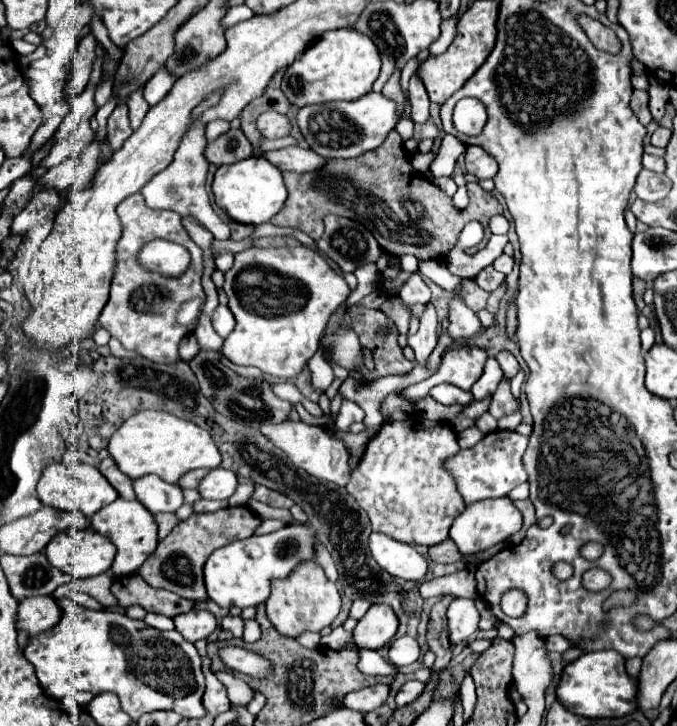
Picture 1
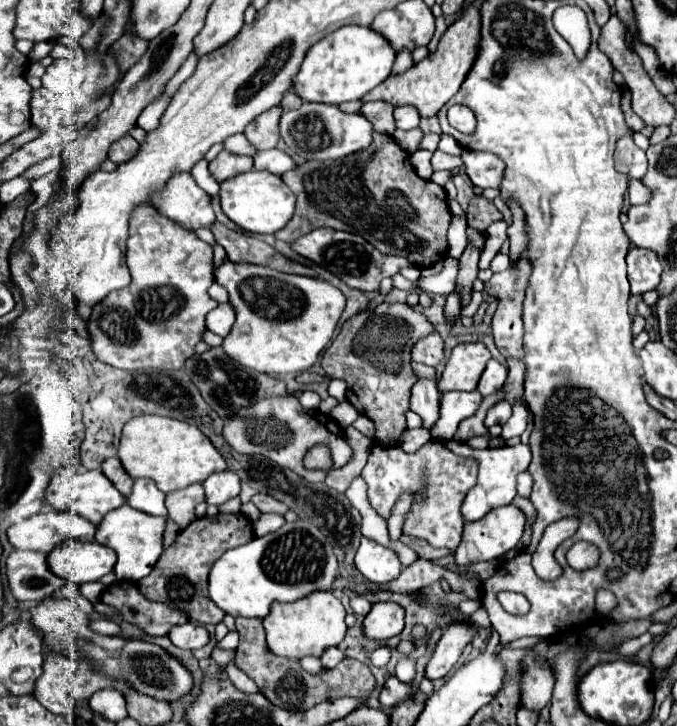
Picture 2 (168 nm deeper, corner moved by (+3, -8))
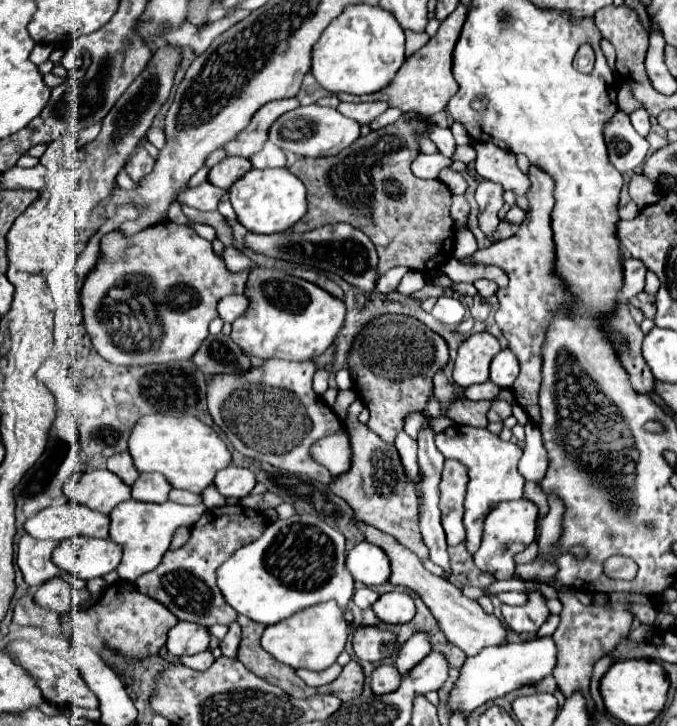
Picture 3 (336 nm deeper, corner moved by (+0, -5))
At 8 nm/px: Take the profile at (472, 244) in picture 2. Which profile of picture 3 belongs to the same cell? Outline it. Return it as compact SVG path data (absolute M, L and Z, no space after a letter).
M483 180L479 182L477 186L477 192L475 192L475 200L481 208L481 214L479 214L479 226L485 234L493 234L497 230L497 224L499 224L499 216L497 212L501 210L501 206L505 204L503 200L503 186L497 184L497 182L489 182L489 180Z

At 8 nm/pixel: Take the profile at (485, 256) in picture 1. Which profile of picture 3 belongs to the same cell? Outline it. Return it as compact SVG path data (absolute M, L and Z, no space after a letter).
M475 280L473 286L477 288L479 296L483 296L483 298L491 298L491 296L495 296L497 290L499 290L499 286L497 286L495 282L491 282L491 280Z

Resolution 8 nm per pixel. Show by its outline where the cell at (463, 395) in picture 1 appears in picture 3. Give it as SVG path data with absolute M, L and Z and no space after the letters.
M487 380L487 382L483 382L483 384L473 384L473 386L469 386L469 388L465 390L465 396L467 396L469 400L493 400L493 398L497 398L499 392L501 392L501 386L497 386L497 384L493 384L491 380Z

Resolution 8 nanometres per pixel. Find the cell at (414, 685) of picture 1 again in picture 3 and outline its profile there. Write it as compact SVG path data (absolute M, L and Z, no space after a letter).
M381 664L373 670L371 690L373 694L387 694L387 692L393 692L393 688L397 688L399 682L401 682L399 670L393 664Z

